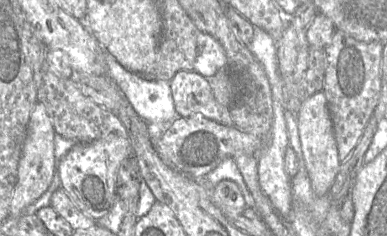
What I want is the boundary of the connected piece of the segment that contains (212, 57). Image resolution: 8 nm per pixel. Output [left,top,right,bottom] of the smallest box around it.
[193,33,228,80]

